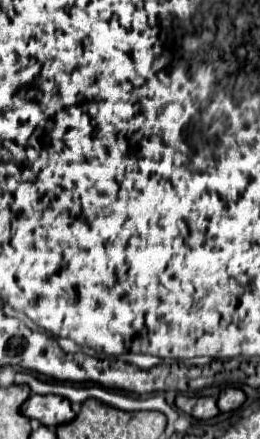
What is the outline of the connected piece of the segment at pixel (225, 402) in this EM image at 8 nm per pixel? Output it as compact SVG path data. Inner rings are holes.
M228 387L218 395L218 407L220 411L234 411L244 403L244 393L240 389Z

